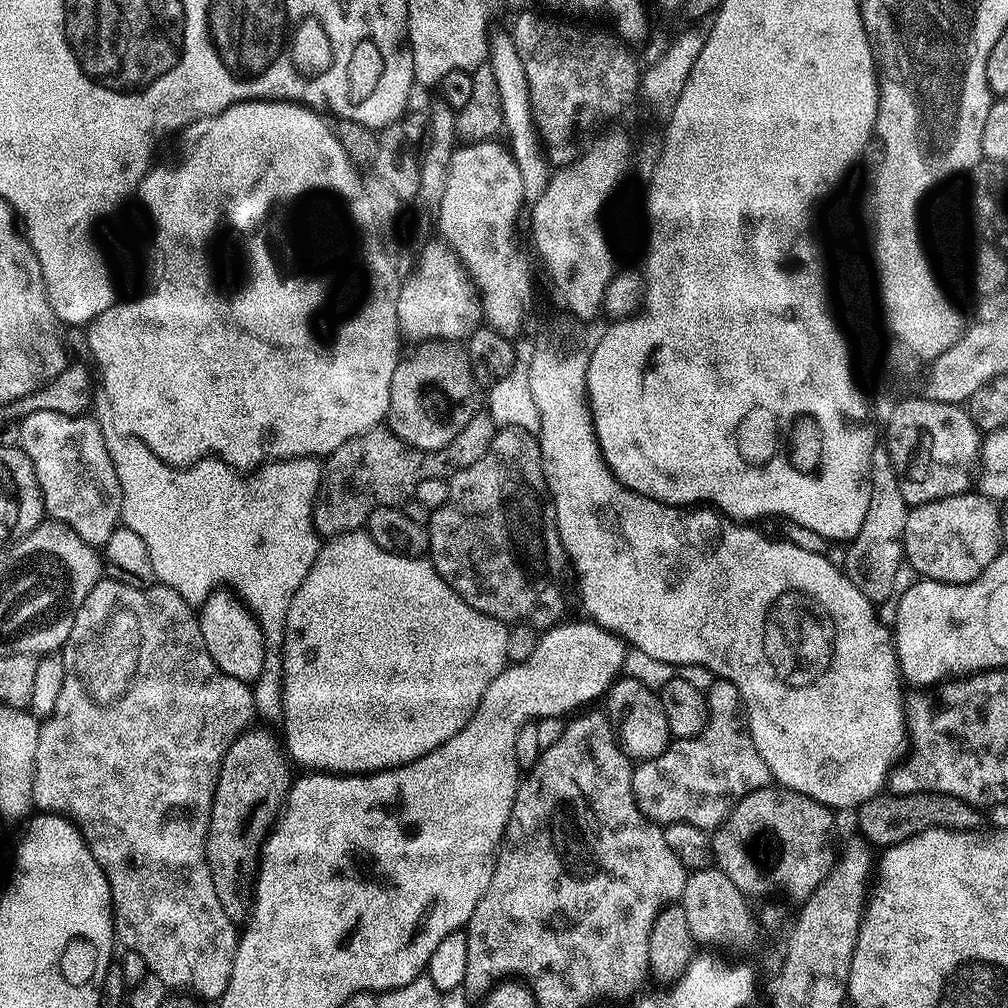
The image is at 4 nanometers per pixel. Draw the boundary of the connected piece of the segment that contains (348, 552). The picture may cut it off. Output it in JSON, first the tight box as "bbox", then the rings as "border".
{"bbox":[282,530,509,774],"border":[[[357,530],[355,532],[346,532],[342,536],[331,537],[321,547],[316,554],[316,561],[310,566],[310,570],[306,574],[306,578],[302,582],[302,586],[298,586],[298,590],[294,594],[294,598],[290,604],[290,610],[286,616],[286,630],[284,631],[284,705],[282,713],[282,721],[284,720],[284,732],[282,731],[282,740],[286,745],[286,751],[297,765],[300,764],[304,770],[319,770],[321,773],[339,773],[339,774],[371,774],[373,772],[382,772],[385,768],[397,768],[403,764],[414,762],[418,758],[422,758],[426,754],[430,754],[438,746],[442,746],[450,738],[454,738],[454,734],[458,734],[458,730],[462,730],[466,726],[466,722],[470,722],[470,718],[478,710],[480,699],[486,694],[486,688],[490,686],[494,678],[498,678],[508,664],[508,655],[506,654],[506,638],[508,637],[509,625],[502,620],[495,620],[492,616],[482,614],[478,610],[474,610],[474,606],[470,606],[460,597],[452,587],[447,584],[438,574],[438,570],[433,566],[431,559],[421,558],[419,556],[399,556],[393,552],[382,550],[382,546],[378,546],[378,542],[374,542],[368,537],[367,531]]]}

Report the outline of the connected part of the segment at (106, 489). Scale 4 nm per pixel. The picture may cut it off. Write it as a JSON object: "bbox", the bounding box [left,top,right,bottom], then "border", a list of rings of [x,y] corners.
{"bbox":[19,410,122,546],"border":[[[38,410],[19,421],[19,447],[34,466],[45,513],[55,523],[65,524],[82,542],[103,546],[122,520],[122,486],[114,474],[114,462],[102,442],[99,419],[91,415],[66,416]]]}

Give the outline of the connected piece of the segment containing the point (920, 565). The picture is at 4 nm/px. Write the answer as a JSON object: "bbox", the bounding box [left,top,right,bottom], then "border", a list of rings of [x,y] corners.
{"bbox":[904,490,1002,584],"border":[[[976,490],[917,504],[909,511],[904,534],[904,559],[917,577],[947,584],[968,584],[994,562],[1002,550],[997,501]]]}

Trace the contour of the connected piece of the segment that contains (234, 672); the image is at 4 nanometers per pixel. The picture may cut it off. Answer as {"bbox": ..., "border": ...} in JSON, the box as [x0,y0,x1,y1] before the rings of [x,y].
{"bbox":[198,590,270,682],"border":[[[217,590],[208,596],[208,600],[198,610],[202,638],[206,642],[206,650],[210,650],[210,658],[230,678],[238,678],[245,682],[253,682],[263,672],[263,663],[270,649],[264,643],[264,628],[261,621],[249,612],[242,600],[231,591]]]}

